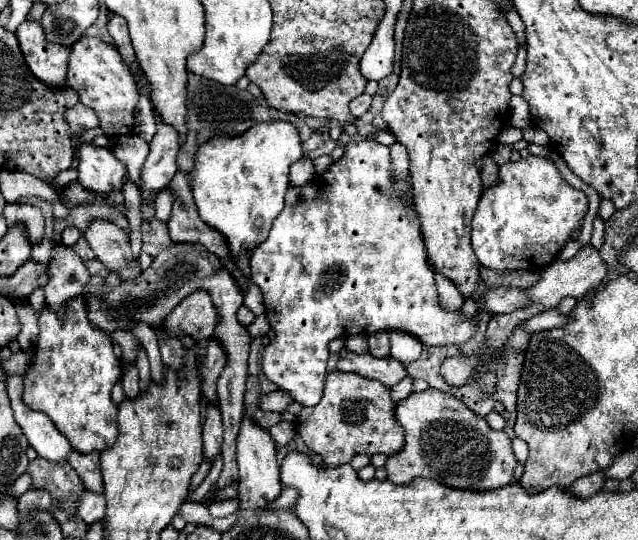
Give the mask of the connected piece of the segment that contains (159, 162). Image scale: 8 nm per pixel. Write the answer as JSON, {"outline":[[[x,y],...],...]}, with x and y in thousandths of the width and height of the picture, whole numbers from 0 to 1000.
{"outline":[[[240,204],[246,244],[237,259],[237,281],[230,300],[224,304],[224,322],[218,333],[221,352],[221,400],[224,407],[237,407],[243,400],[240,385],[240,356],[255,352],[271,322],[277,319],[277,278],[281,278],[281,244],[252,222],[252,215]]]}

